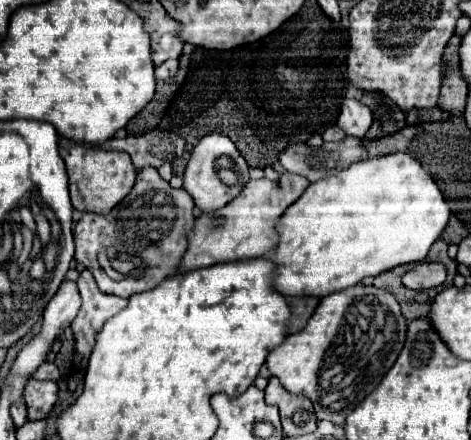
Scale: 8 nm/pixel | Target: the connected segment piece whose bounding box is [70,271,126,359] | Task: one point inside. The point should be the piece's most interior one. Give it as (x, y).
(97, 308)

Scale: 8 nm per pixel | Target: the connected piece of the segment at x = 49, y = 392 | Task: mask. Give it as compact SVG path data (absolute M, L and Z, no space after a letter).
M30 379L24 389L24 401L28 407L30 421L44 419L54 403L58 401L58 385L56 381L38 381Z

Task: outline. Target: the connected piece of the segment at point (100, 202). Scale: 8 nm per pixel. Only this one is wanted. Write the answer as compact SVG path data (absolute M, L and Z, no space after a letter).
M64 137L60 139L60 157L66 163L66 171L70 179L70 199L74 209L78 211L92 211L106 215L114 205L118 205L130 193L138 175L138 169L132 165L128 153L96 149Z

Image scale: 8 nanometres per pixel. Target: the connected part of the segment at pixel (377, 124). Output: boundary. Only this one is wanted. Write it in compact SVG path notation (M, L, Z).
M364 91L362 103L366 103L374 111L374 125L370 127L370 135L368 135L370 139L374 139L378 135L394 133L406 125L404 111L400 111L400 107L396 107L396 103L392 103L380 91L374 91L374 93Z

